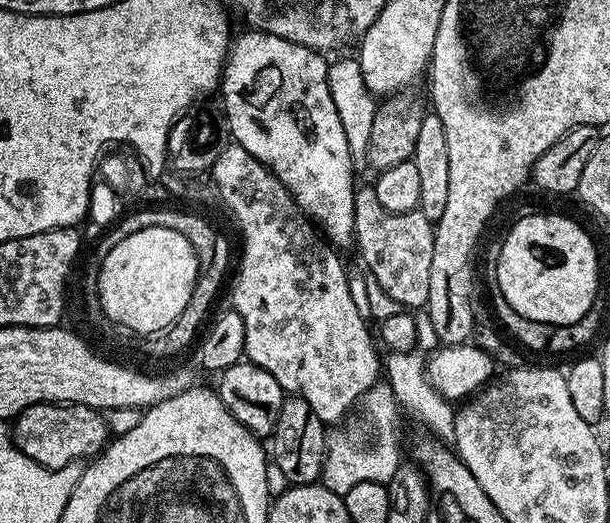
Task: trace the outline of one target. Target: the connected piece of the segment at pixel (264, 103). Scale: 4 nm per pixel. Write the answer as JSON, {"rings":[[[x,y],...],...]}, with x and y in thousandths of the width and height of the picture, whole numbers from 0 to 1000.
{"rings":[[[405,55],[398,69],[380,80],[366,124],[362,203],[372,229],[377,264],[408,285],[421,308],[428,308],[467,354],[467,361],[484,379],[505,419],[518,428],[538,465],[551,476],[574,474],[582,461],[579,430],[579,384],[582,382],[582,327],[585,315],[572,293],[572,268],[552,224],[552,201],[546,201],[546,178],[539,178],[536,153],[538,115],[525,99],[467,78],[436,59]]]}

